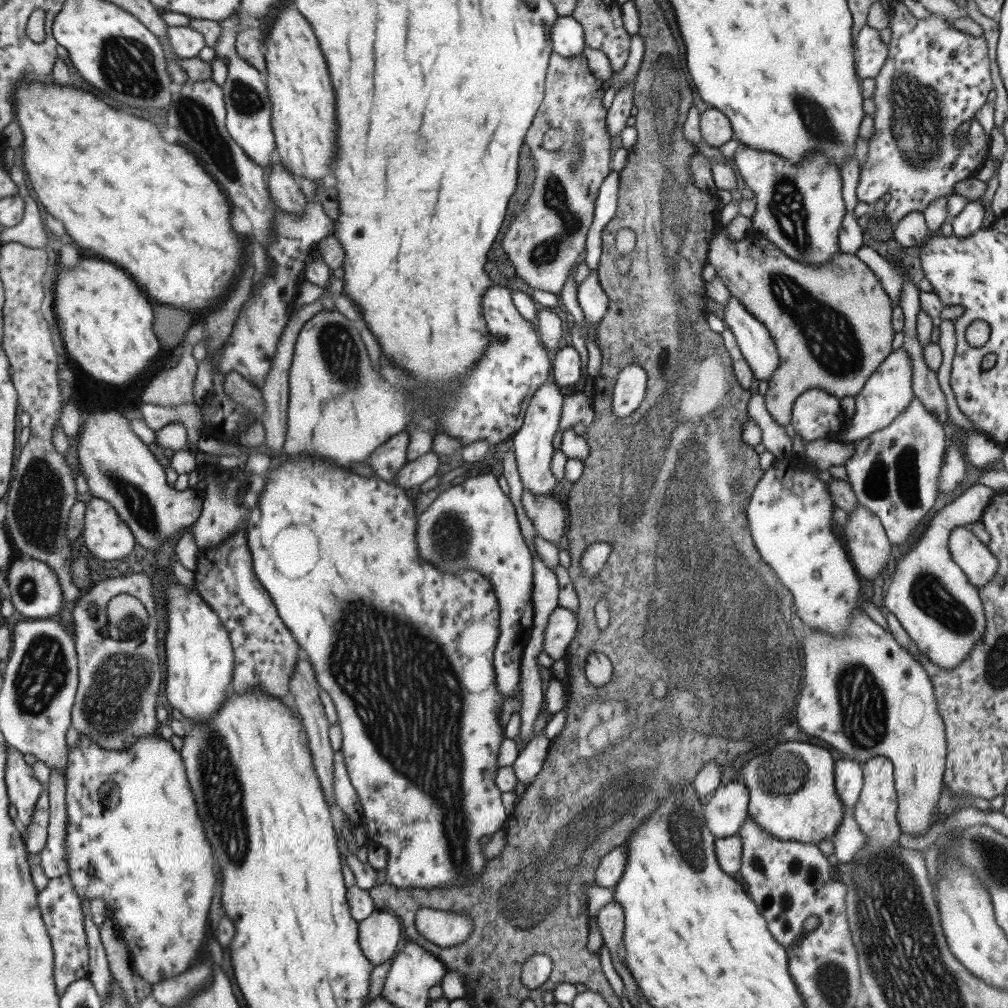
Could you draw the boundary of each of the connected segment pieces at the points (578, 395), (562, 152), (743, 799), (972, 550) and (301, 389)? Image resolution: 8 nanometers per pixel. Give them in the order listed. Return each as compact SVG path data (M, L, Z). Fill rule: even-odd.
M588 390L576 391L562 396L561 414L556 430L563 432L580 422L585 427L593 421L593 411Z
M551 51L549 53L544 93L539 108L525 134L525 144L529 146L531 158L535 162L535 178L531 194L523 202L523 210L506 228L500 242L500 251L506 254L515 273L532 289L544 290L557 296L575 260L585 250L587 229L592 221L594 202L603 179L609 172L610 136L606 133L606 110L602 105L605 82L600 81L589 70L585 55L565 58ZM549 128L559 128L563 144L549 152L541 146L541 136Z
M736 781L719 786L702 807L709 832L715 839L737 834L747 817L747 787Z
M968 526L953 527L947 546L952 561L961 569L969 584L979 588L994 577L997 568L995 557Z
M323 309L317 314L313 314L305 324L300 328L298 335L296 336L294 347L292 350L292 359L290 362L290 368L288 370L288 405L286 410L286 437L283 443L282 452L291 456L298 457L315 457L316 459L323 459L329 461L334 465L337 465L339 469L344 471L350 471L349 466L351 464L361 464L366 462L366 458L379 446L382 442L385 442L389 437L401 432L408 425L408 420L413 416L409 416L403 405L403 400L399 398L397 392L393 390L387 390L385 386L377 384L381 382L379 373L373 371L371 364L369 363L369 357L367 357L367 351L363 346L363 342L359 337L360 327L357 323L348 320L341 313L333 310Z

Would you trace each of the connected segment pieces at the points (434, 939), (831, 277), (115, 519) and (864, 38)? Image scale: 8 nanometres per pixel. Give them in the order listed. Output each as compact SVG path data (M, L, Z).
M417 909L414 925L419 936L437 947L462 943L472 931L472 922L466 916L437 909Z
M723 228L710 240L706 261L729 294L741 302L743 310L755 317L773 339L778 361L773 376L767 382L764 405L772 419L784 426L790 438L795 433L790 423L792 406L801 393L808 388L819 387L838 399L857 396L866 379L891 351L894 332L890 317L893 306L875 274L854 254L839 252L833 257L833 262L825 262L823 266L815 268L791 260L777 246L756 233L749 232L743 239L730 243Z
M85 497L83 544L99 560L125 560L135 544L134 536L105 499Z
M863 25L853 40L854 70L859 79L873 79L883 66L887 47L881 42L878 30Z

